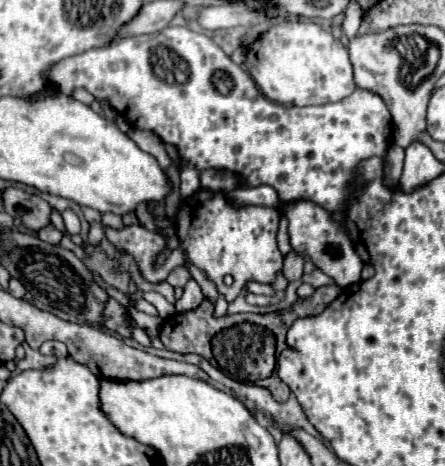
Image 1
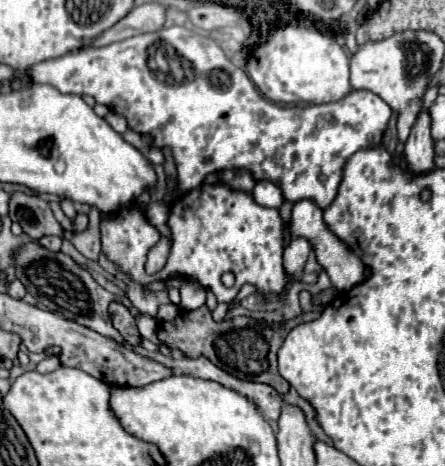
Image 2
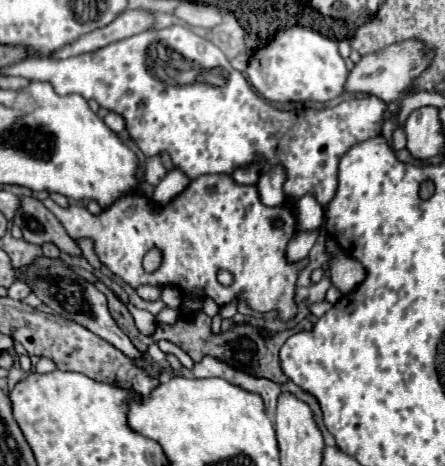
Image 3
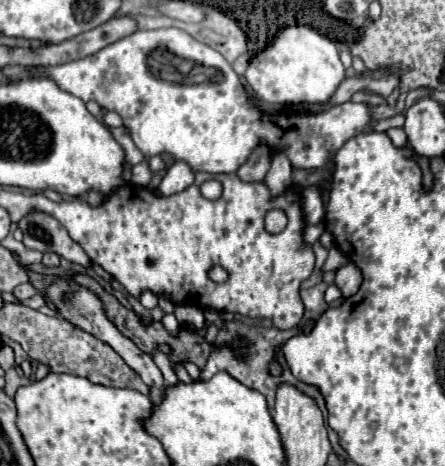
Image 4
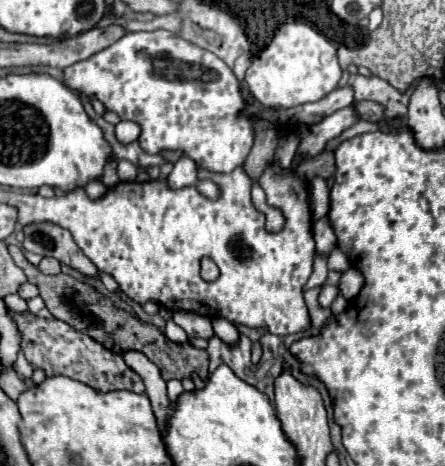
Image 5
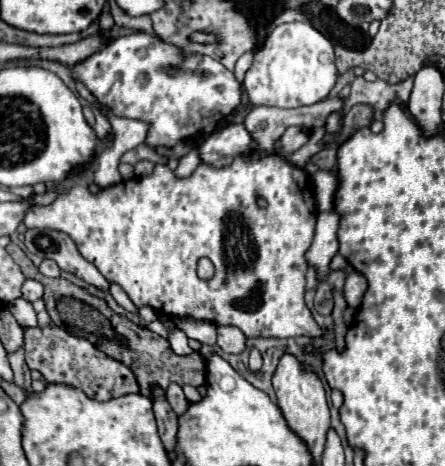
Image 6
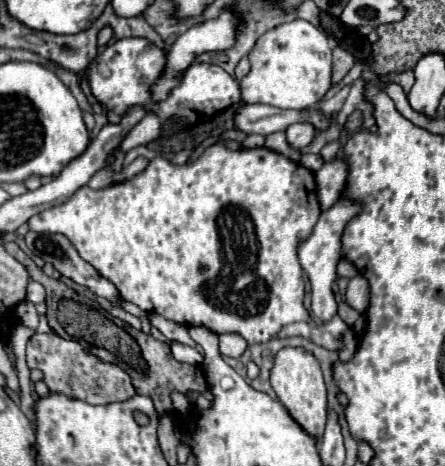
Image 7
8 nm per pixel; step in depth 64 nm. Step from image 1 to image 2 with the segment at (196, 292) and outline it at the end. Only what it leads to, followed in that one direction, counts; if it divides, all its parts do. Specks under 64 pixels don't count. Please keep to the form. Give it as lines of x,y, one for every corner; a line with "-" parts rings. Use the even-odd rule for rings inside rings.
192,278
184,280
184,284
180,286
180,294
182,294
182,300
178,304
180,310
196,310
206,302
206,290

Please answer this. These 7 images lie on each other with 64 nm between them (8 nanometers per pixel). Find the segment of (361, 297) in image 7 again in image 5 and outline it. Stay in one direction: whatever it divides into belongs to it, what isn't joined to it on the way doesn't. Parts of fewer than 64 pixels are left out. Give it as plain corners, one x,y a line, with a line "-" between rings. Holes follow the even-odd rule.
350,266
348,270
342,272
342,276
340,276
340,286
338,286
338,288
340,288
340,292
342,292
342,296
344,296
346,300
356,298
362,286
364,286
364,276
362,276
356,268

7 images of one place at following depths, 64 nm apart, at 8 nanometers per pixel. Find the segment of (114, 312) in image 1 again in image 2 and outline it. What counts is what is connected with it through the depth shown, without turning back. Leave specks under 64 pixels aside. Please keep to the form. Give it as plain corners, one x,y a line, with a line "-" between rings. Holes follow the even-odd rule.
112,302
112,318
116,320
116,330
122,334
122,338
128,344
138,346
140,344
140,334
138,334
136,320
130,314
130,310
124,304
120,304
120,302

